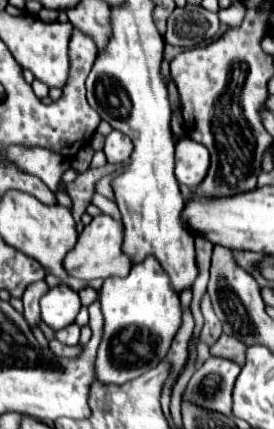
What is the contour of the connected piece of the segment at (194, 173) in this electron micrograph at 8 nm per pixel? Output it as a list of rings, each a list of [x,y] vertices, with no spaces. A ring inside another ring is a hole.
[[[190,137],[180,139],[176,143],[176,179],[178,183],[188,185],[194,189],[204,181],[210,165],[210,155],[208,149]]]

